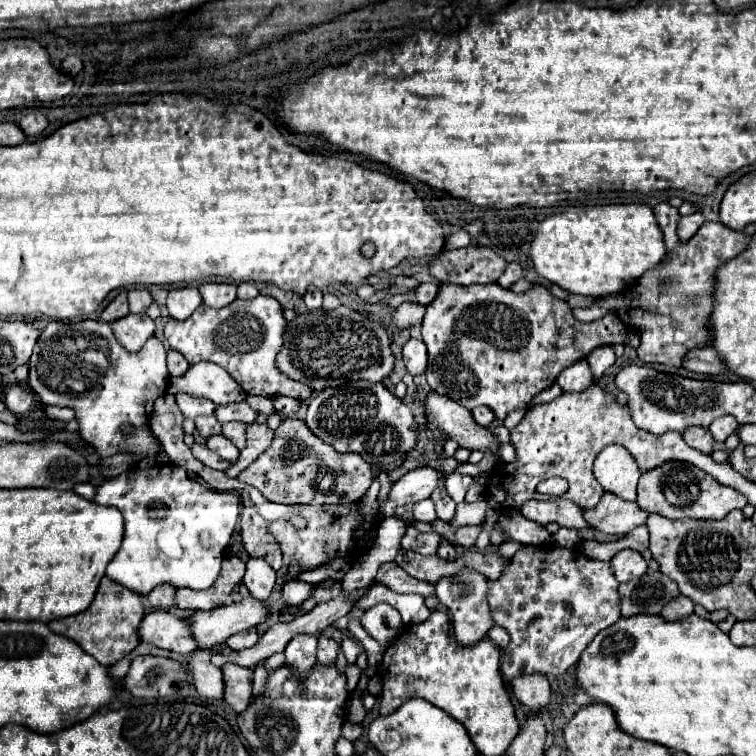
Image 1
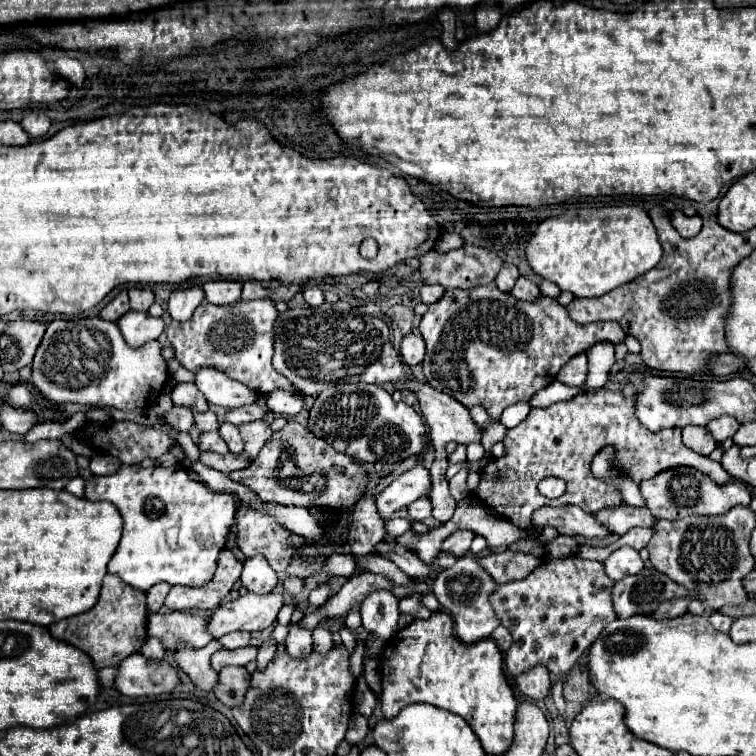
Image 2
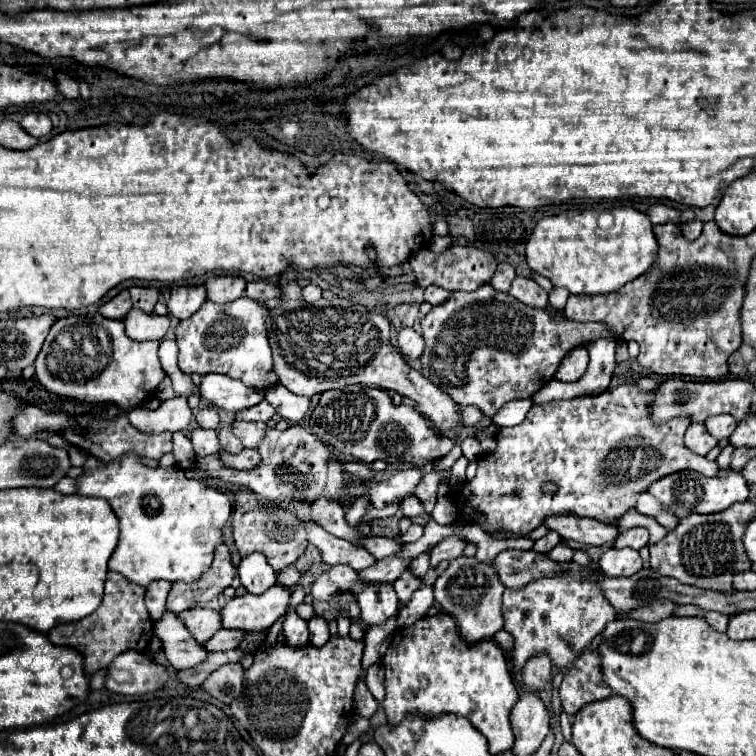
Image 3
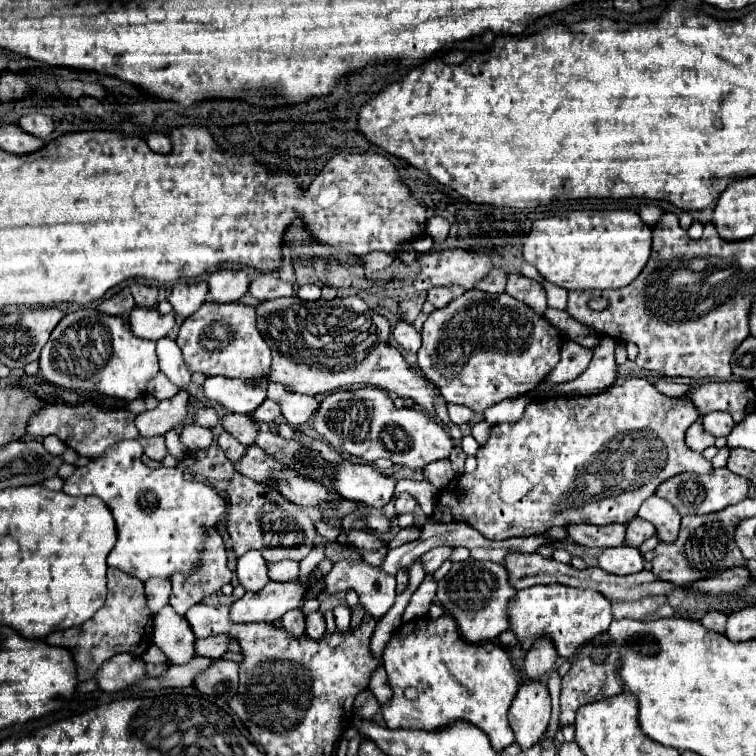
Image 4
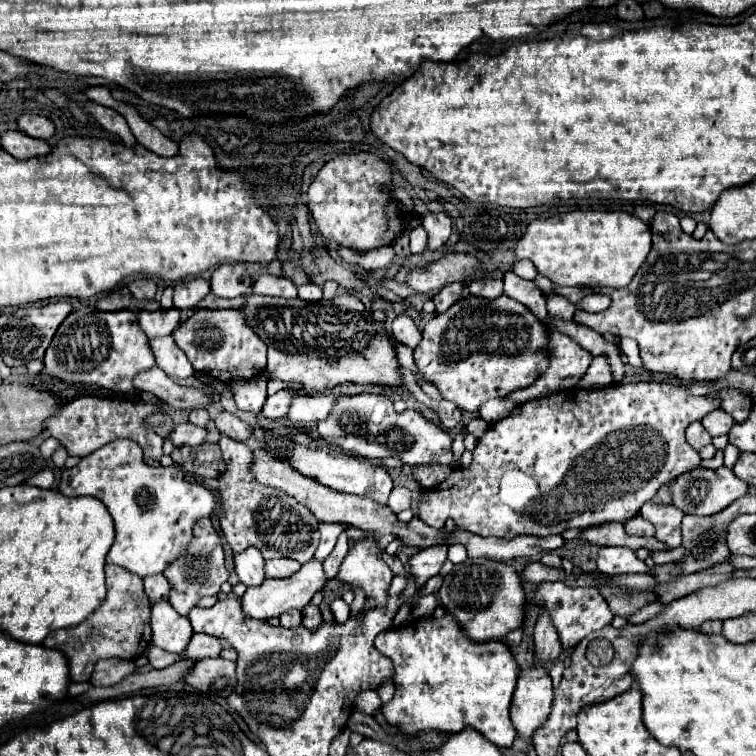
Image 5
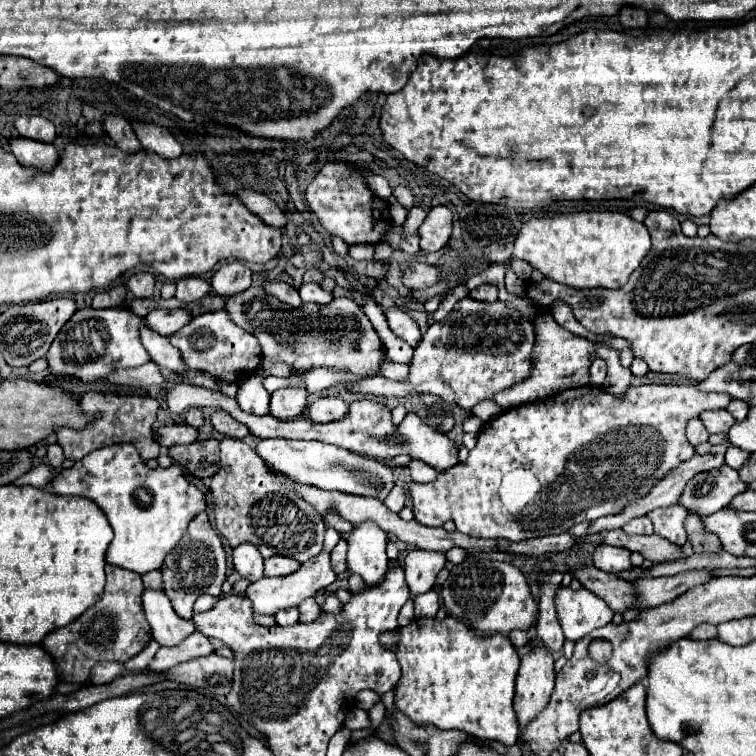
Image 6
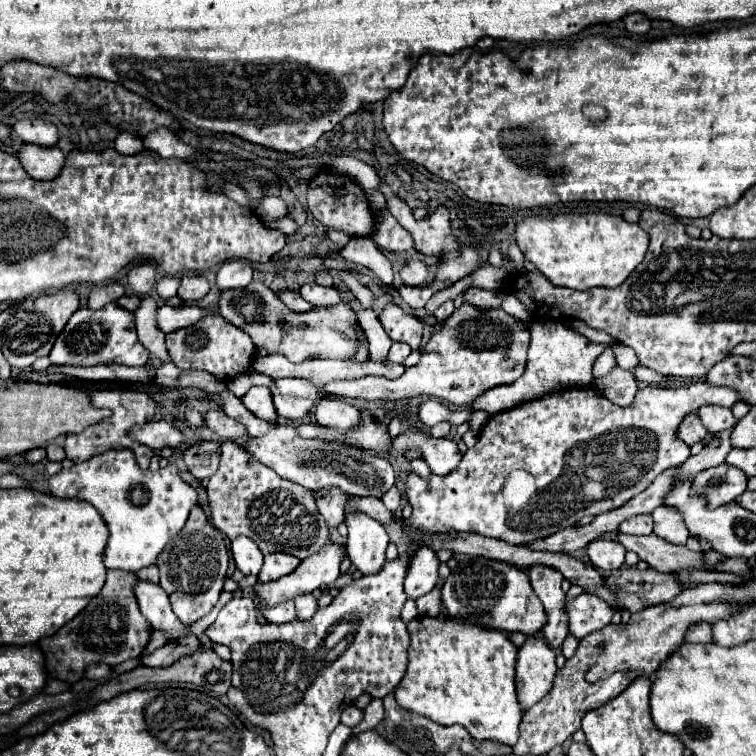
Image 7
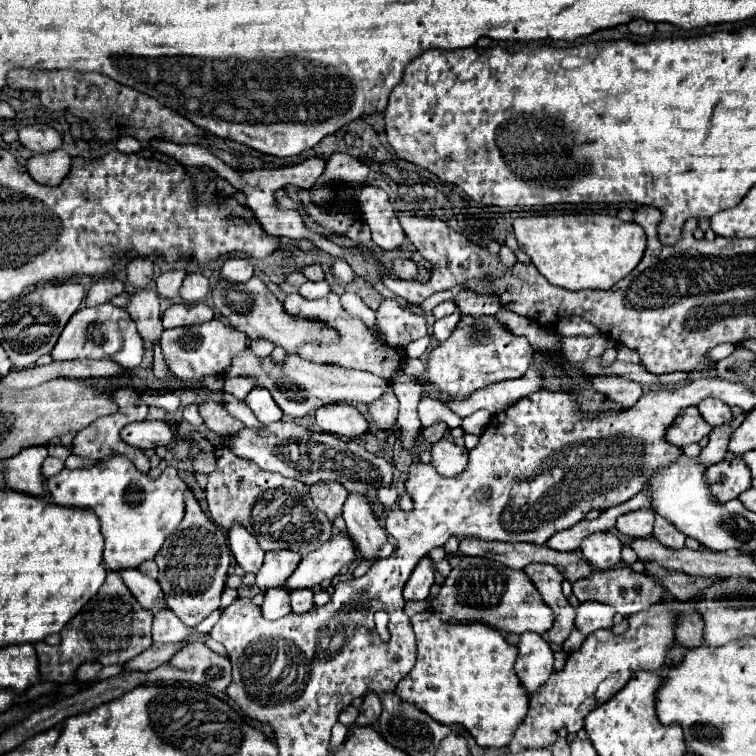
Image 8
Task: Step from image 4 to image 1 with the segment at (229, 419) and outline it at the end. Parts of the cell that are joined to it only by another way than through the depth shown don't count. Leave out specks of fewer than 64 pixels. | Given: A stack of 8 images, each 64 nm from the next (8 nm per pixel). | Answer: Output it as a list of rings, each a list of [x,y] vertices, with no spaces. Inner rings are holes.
[[[250,424],[248,432],[246,432],[246,448],[240,452],[240,460],[234,466],[228,468],[226,474],[234,478],[238,472],[248,468],[256,460],[256,456],[264,454],[266,448],[270,448],[272,438],[274,438],[274,432],[268,426],[264,426],[264,424]]]

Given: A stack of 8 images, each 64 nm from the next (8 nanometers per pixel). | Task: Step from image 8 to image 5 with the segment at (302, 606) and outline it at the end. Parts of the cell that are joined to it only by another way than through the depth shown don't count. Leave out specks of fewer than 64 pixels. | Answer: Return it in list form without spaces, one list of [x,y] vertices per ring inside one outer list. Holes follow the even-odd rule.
[[[306,604],[304,610],[302,610],[302,614],[304,614],[304,622],[302,622],[304,628],[308,628],[308,630],[320,628],[320,624],[322,624],[320,608],[316,608],[316,606],[312,606],[312,604]]]

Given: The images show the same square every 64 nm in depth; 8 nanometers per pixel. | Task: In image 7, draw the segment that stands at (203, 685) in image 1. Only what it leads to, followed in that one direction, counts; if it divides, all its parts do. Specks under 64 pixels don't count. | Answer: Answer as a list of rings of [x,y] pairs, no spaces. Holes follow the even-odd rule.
[[[138,580],[138,584],[136,584],[136,598],[140,604],[140,612],[148,618],[148,622],[152,624],[154,630],[162,632],[168,638],[168,642],[176,642],[188,634],[196,634],[205,647],[212,645],[205,630],[216,620],[220,610],[232,600],[231,592],[222,591],[216,606],[196,624],[180,624],[180,620],[176,620],[176,614],[170,608],[168,594],[160,586],[142,582],[142,580]]]

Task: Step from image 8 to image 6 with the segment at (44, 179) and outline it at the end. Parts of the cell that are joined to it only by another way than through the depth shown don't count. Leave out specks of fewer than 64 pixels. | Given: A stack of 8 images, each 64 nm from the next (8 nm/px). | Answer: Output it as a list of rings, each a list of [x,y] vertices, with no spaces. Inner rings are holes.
[[[18,136],[18,138],[10,138],[8,146],[10,146],[10,152],[16,156],[16,160],[24,166],[50,170],[52,164],[56,164],[58,160],[58,150],[52,144],[40,144],[36,140]]]

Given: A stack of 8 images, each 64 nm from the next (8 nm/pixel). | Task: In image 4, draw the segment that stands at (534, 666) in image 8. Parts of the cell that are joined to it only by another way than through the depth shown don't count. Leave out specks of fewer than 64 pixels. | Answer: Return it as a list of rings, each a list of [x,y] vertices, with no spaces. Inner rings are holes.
[[[526,680],[508,712],[510,726],[516,734],[520,750],[528,750],[540,742],[550,722],[550,696],[544,682]]]

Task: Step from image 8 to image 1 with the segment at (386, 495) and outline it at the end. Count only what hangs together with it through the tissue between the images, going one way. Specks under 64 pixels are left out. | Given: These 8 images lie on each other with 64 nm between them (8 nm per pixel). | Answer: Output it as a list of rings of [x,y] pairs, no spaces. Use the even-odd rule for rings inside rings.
[[[424,500],[424,502],[418,502],[414,506],[414,520],[418,520],[418,522],[434,522],[434,520],[438,520],[432,500]]]

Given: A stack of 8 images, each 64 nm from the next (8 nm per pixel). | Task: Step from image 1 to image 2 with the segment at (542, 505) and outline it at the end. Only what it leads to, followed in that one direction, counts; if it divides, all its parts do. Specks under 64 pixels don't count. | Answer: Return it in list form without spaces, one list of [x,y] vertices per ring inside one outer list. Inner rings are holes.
[[[544,506],[538,508],[536,512],[532,512],[532,524],[536,528],[544,528],[544,526],[554,526],[560,534],[582,534],[582,536],[598,536],[604,538],[608,534],[606,528],[600,526],[600,522],[596,522],[590,514],[586,514],[582,508],[576,506]]]

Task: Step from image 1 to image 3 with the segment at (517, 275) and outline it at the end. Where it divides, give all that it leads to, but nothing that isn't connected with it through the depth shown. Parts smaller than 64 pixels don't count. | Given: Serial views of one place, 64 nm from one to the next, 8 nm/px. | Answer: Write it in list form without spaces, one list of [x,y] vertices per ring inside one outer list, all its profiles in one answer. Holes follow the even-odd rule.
[[[502,262],[502,264],[498,264],[498,270],[496,270],[496,274],[492,276],[490,284],[492,284],[498,292],[508,292],[514,278],[516,278],[514,266],[508,264],[508,262]]]

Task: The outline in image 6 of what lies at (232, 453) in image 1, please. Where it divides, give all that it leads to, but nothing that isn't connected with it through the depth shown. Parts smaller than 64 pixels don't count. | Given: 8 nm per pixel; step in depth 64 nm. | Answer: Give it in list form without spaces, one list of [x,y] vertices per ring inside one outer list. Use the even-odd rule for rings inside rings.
[[[172,424],[172,426],[160,426],[154,430],[156,440],[160,440],[160,446],[176,446],[176,444],[194,444],[198,440],[198,428],[188,424]]]

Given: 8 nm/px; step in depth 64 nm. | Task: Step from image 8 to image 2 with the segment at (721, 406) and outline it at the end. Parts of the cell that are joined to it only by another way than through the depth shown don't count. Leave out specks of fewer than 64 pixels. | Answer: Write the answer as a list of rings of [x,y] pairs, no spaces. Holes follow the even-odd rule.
[[[720,416],[720,418],[716,418],[716,420],[712,420],[712,422],[708,424],[708,430],[710,430],[712,436],[716,438],[716,442],[724,442],[726,438],[734,436],[738,428],[740,428],[740,424],[738,424],[738,420],[732,418],[732,416]]]

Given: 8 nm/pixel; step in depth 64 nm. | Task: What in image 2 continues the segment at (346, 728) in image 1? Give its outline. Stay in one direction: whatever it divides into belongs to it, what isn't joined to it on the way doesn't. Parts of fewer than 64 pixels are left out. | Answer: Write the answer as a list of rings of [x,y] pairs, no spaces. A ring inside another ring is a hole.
[[[358,715],[350,721],[345,734],[345,740],[350,745],[356,745],[366,736],[368,731],[369,725],[367,718],[362,715]]]

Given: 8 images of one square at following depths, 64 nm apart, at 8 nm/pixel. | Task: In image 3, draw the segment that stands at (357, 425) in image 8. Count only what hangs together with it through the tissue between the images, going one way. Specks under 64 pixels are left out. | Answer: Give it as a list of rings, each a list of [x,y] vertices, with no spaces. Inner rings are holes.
[[[282,384],[270,388],[264,396],[266,396],[264,400],[268,404],[274,404],[274,410],[276,410],[278,416],[282,416],[286,420],[292,420],[292,422],[302,420],[306,410],[308,410],[308,404],[310,404],[308,398],[288,392],[288,388],[284,388]]]

